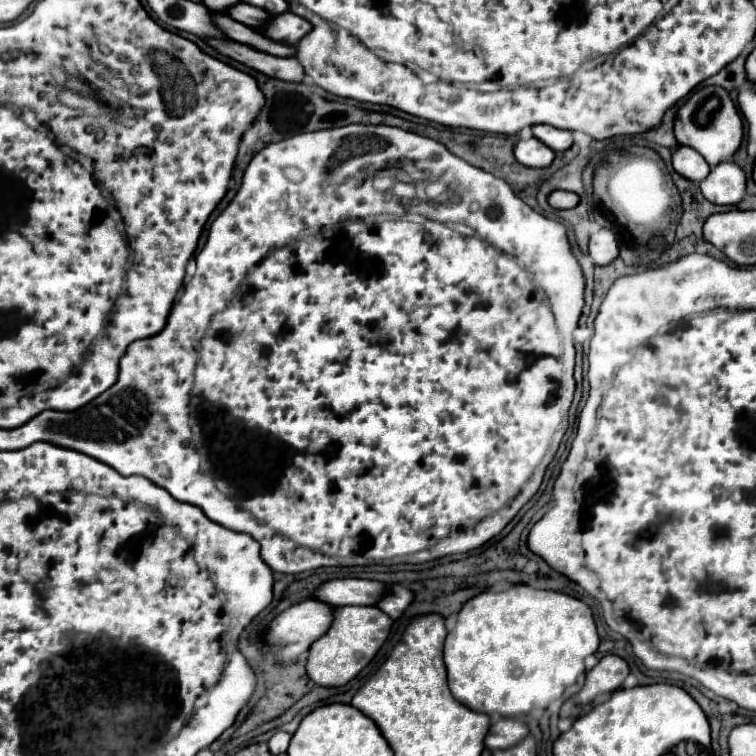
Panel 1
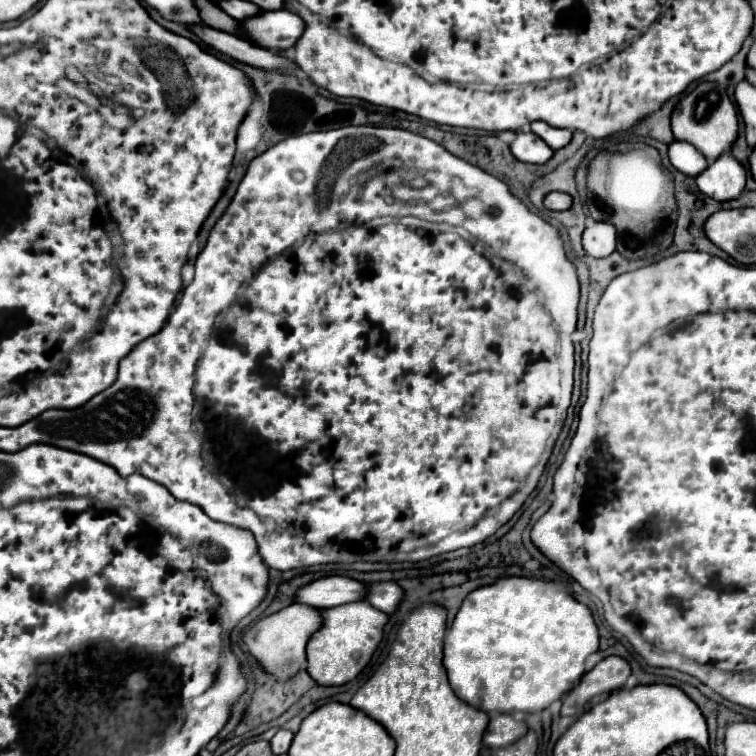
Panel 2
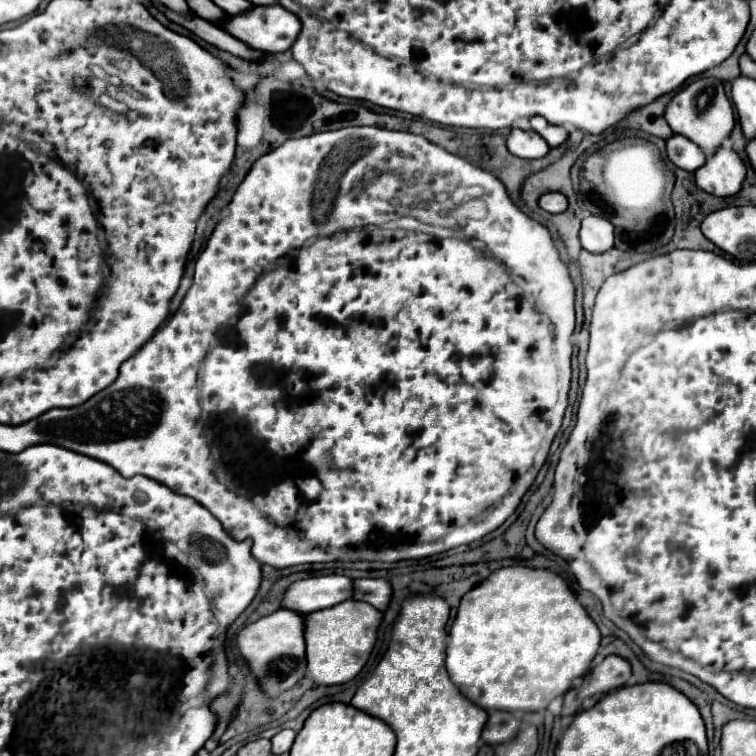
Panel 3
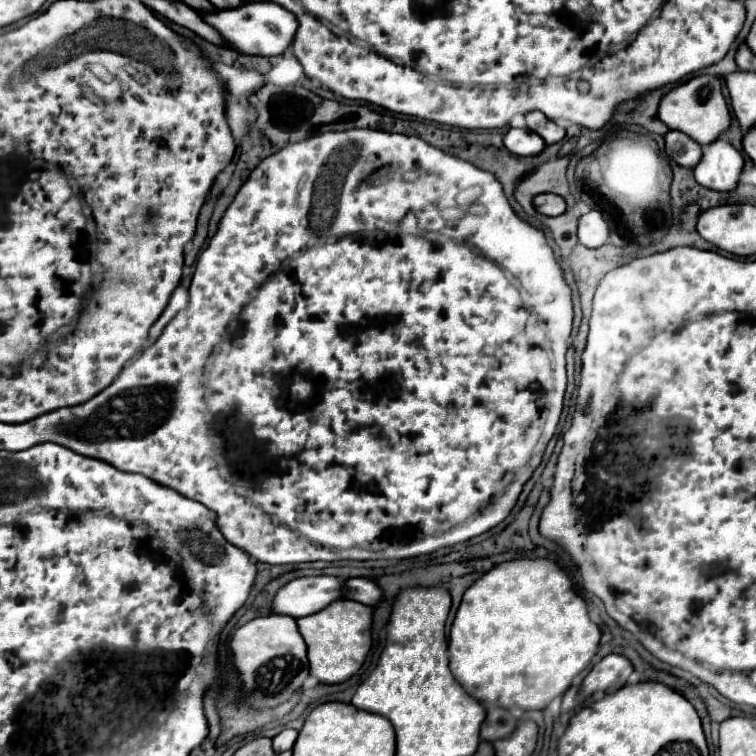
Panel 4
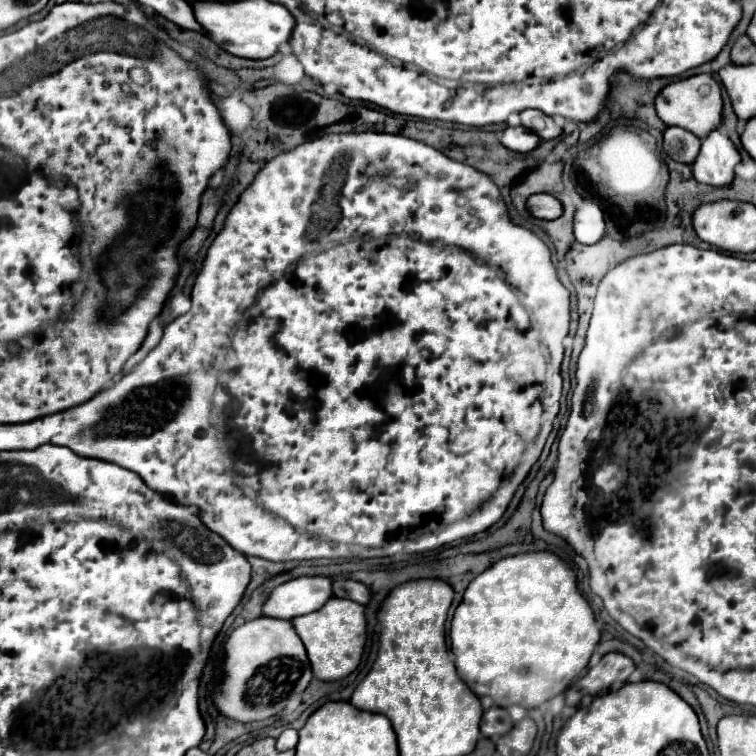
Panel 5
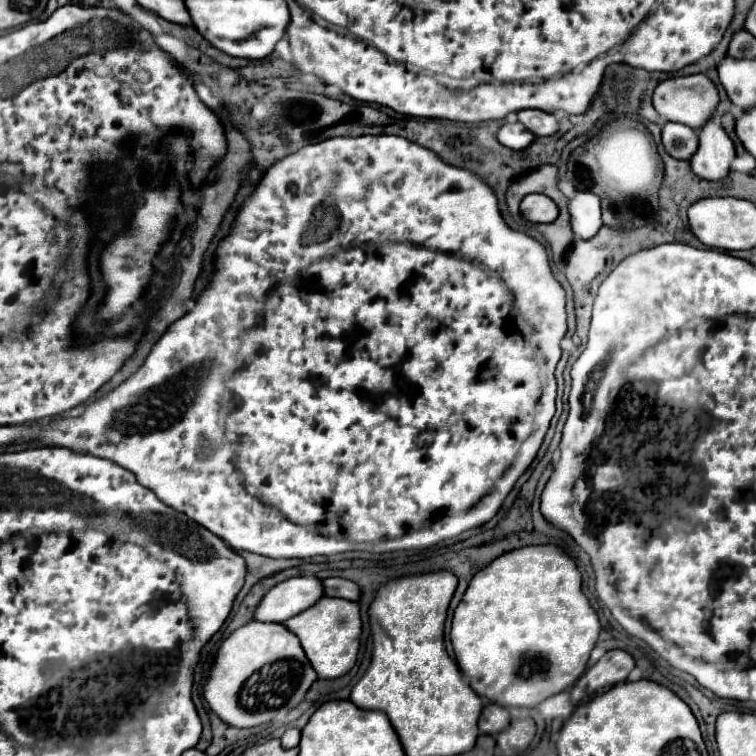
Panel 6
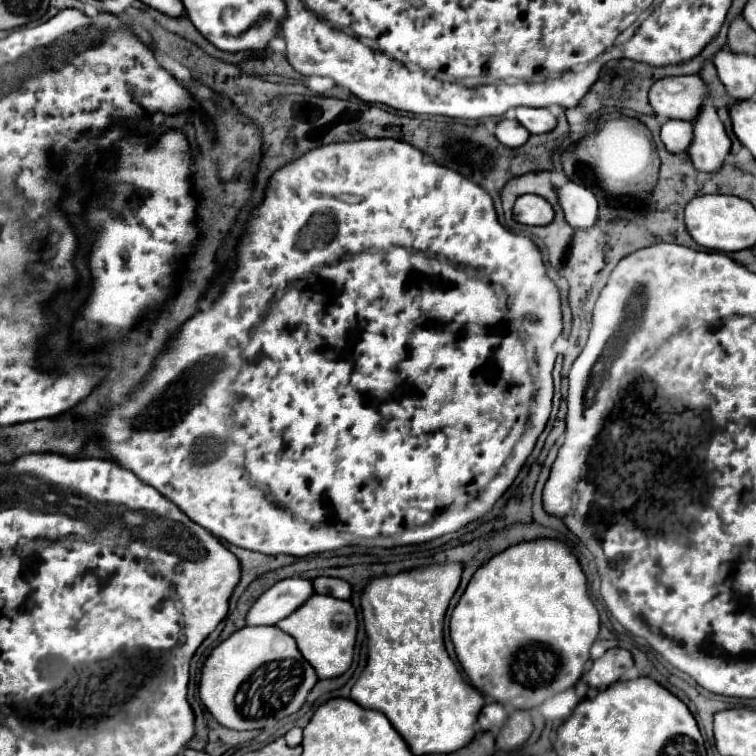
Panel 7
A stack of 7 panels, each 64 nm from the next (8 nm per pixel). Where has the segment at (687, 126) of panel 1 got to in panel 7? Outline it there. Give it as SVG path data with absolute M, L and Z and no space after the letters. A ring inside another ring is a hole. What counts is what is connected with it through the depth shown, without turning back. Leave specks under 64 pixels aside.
M666 76L652 84L650 106L654 114L678 120L694 120L702 104L708 102L708 88L698 76ZM668 84L680 84L676 92Z

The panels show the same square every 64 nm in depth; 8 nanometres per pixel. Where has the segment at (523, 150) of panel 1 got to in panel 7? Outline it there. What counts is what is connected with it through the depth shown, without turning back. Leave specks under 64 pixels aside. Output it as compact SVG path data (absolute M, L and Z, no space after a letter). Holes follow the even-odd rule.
M506 118L496 124L496 132L494 134L504 146L512 146L512 148L522 146L530 138L530 132L524 126L520 126L520 122L506 120Z

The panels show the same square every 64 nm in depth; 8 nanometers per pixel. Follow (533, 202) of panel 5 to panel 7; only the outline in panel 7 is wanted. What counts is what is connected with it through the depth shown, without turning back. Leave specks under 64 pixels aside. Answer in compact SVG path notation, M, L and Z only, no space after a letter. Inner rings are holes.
M532 194L520 196L514 202L512 216L514 216L516 222L526 224L526 226L546 226L554 220L552 206L544 198L532 196Z

